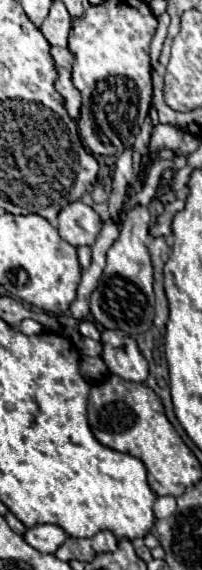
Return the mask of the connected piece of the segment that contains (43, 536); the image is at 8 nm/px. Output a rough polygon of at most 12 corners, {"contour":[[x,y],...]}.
{"contour":[[57,524],[27,528],[23,538],[35,550],[53,554],[67,534]]}

